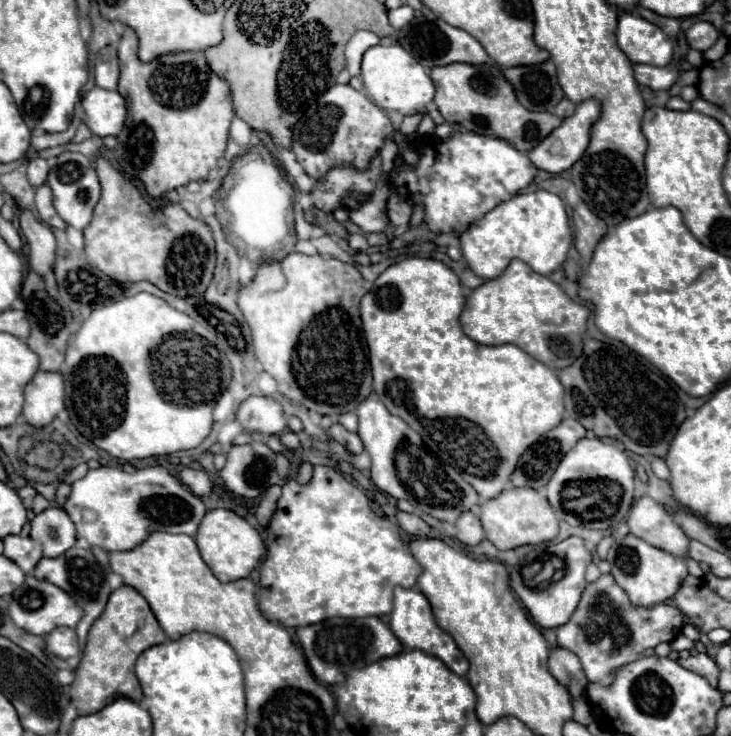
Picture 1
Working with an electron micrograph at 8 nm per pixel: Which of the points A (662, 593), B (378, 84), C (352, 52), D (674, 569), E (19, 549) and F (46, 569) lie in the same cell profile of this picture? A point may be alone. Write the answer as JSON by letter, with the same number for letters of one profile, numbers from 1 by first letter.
{"A":1,"B":2,"C":3,"D":1,"E":4,"F":5}

